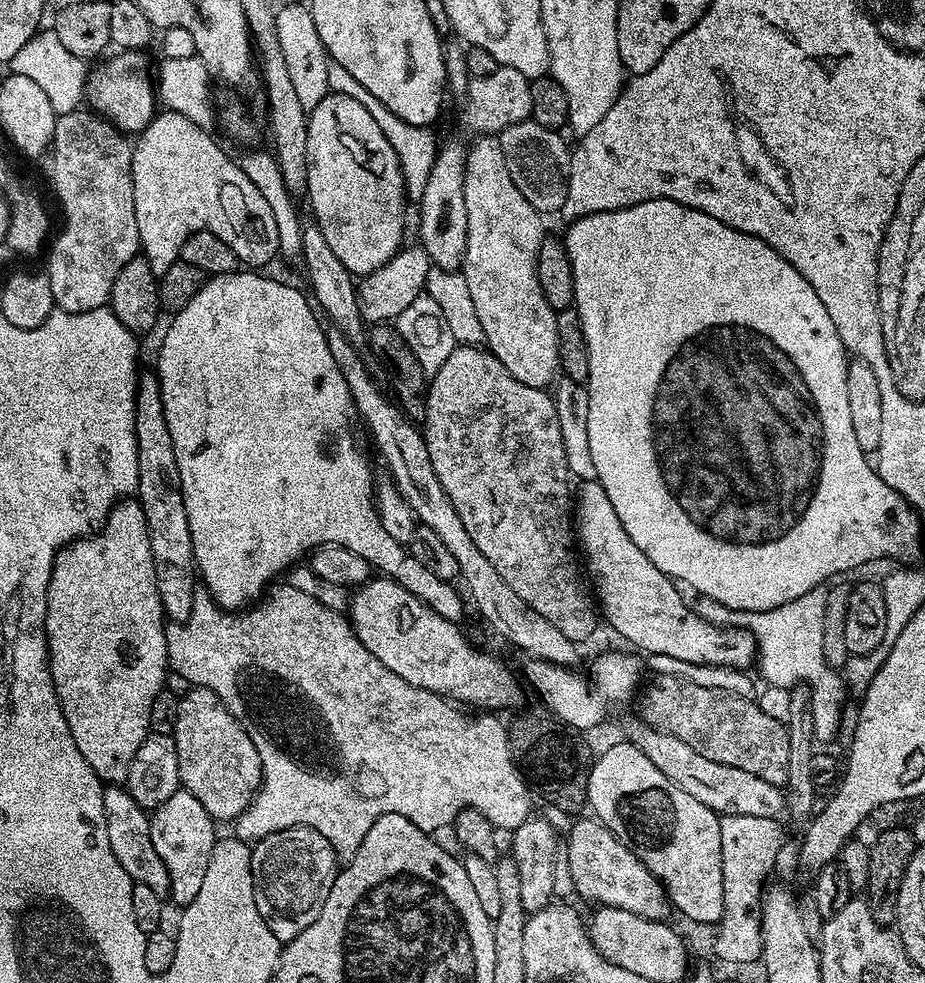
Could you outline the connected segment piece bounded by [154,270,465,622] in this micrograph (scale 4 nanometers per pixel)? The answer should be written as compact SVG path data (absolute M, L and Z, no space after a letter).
M237 270L205 279L202 290L198 290L198 294L194 294L194 298L190 298L190 302L186 302L186 306L182 306L182 310L169 319L172 321L164 332L164 341L160 344L160 353L154 365L162 390L162 410L166 410L166 426L170 426L170 442L174 442L174 458L178 458L182 498L186 502L186 522L190 522L196 570L203 587L218 607L244 610L265 595L269 585L279 577L276 576L279 572L280 575L287 573L289 568L303 561L313 548L323 544L337 544L346 546L346 550L354 550L354 554L362 554L368 565L373 569L381 568L384 571L381 573L387 579L397 580L403 588L410 590L414 598L430 606L430 610L442 614L442 618L463 621L465 597L456 593L457 585L430 574L430 570L426 570L426 566L422 566L422 562L418 562L418 558L414 558L405 545L394 542L394 538L382 527L372 484L372 464L356 441L356 424L352 421L358 416L356 406L352 403L350 386L346 378L342 378L342 370L338 370L334 354L330 354L328 334L325 325L320 325L321 317L317 309L305 293L304 297L298 289L264 275L268 274L256 270Z

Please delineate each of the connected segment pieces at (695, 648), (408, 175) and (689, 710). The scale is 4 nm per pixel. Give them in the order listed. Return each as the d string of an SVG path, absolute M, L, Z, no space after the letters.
M597 479L579 481L575 489L574 531L599 611L622 639L633 644L633 649L641 648L636 650L648 656L665 655L694 664L741 670L751 669L751 664L753 667L758 656L755 634L746 628L714 624L693 610L689 601L687 604L680 597L681 589L672 577L658 570L658 566L634 546L634 538L626 534L614 505Z
M329 63L328 65L328 87L338 94L346 94L346 98L354 98L358 102L362 102L362 106L366 106L366 110L370 110L374 122L378 122L382 134L386 134L390 146L394 146L394 154L400 159L407 199L419 202L423 191L426 190L426 182L430 182L430 170L434 166L438 151L436 136L432 133L433 129L412 126L410 122L402 122L402 118L398 118L398 114L392 114L390 110L386 110L386 106L382 106L382 102L378 102L378 98L374 98L374 94L370 94L370 90L366 90L366 86L362 86L356 81L354 74L350 74L350 70L337 64Z
M656 674L651 678L639 712L650 727L674 734L674 738L682 738L686 746L714 762L722 762L722 766L738 766L738 770L766 778L771 784L787 785L790 738L785 721L770 718L755 699L698 685L685 676Z

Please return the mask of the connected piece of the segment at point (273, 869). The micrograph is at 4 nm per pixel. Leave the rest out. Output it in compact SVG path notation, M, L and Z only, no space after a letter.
M313 828L278 830L255 841L252 849L254 902L275 938L287 942L298 938L326 906L330 890L336 881L338 857L336 851Z

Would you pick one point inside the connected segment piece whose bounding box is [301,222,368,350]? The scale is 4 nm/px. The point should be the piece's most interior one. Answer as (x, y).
(333, 287)

